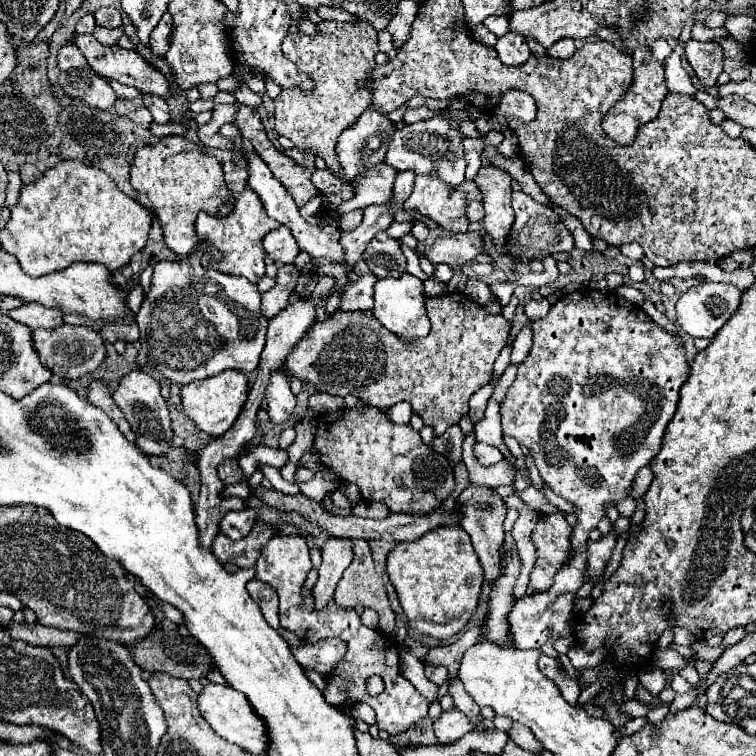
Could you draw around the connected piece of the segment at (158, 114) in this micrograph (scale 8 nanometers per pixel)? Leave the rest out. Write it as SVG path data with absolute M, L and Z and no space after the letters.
M145 94L145 96L143 96L143 102L145 102L145 106L149 108L149 112L153 114L153 120L155 120L157 124L169 124L169 122L171 122L169 106L167 106L167 102L165 102L161 96Z

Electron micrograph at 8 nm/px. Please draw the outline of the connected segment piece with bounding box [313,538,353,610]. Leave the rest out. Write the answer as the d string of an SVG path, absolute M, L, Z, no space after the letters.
M331 538L323 546L323 564L319 568L319 580L313 588L315 596L315 608L323 610L327 602L333 598L335 586L339 578L343 576L343 570L351 564L353 560L353 548L351 542L345 538Z

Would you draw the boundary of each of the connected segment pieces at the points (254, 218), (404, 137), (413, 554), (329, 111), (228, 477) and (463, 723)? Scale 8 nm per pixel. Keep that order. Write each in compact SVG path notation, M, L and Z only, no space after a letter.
M245 186L243 192L237 196L237 202L235 202L235 208L229 216L225 218L215 218L207 212L199 212L197 216L197 222L195 222L195 230L197 230L197 236L199 240L207 238L213 242L215 248L219 248L223 252L223 258L219 262L213 262L211 258L207 258L203 264L215 268L215 270L221 270L221 272L227 272L227 274L235 274L235 276L245 276L249 282L257 282L263 272L265 272L265 252L263 252L263 246L261 246L261 240L267 232L275 230L279 224L275 220L271 220L267 214L265 214L265 208L259 200L259 196L251 190L251 186Z
M435 110L435 116L429 120L417 122L417 128L405 126L395 132L393 142L389 144L385 162L391 164L397 172L415 172L419 176L431 176L431 172L437 174L437 178L449 186L459 186L463 182L463 174L467 168L465 160L465 150L463 150L463 140L465 134L459 128L459 120L453 120L449 114L453 110Z
M439 526L415 542L401 542L387 554L387 576L397 592L409 626L423 636L447 640L471 620L483 582L483 568L467 532L459 526Z
M357 16L357 22L321 20L317 34L305 36L291 32L283 40L283 54L313 80L313 90L303 92L299 86L283 88L273 100L275 104L275 130L289 138L299 152L313 154L325 160L327 168L341 178L343 168L339 164L335 144L339 134L349 128L373 102L373 80L367 80L375 68L377 30L373 24Z
M235 458L223 460L217 468L217 476L219 476L219 480L223 480L223 484L239 484L245 480L245 474Z
M451 708L435 720L433 728L435 728L435 736L441 744L451 744L451 742L459 740L463 734L467 734L473 726L471 726L471 720L463 712L459 712L457 708Z

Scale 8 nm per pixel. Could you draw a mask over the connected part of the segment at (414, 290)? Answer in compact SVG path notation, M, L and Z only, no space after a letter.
M403 274L401 278L379 278L375 282L375 318L393 334L397 334L401 340L413 342L419 338L425 338L431 330L431 322L425 310L425 292L423 282L411 274Z

